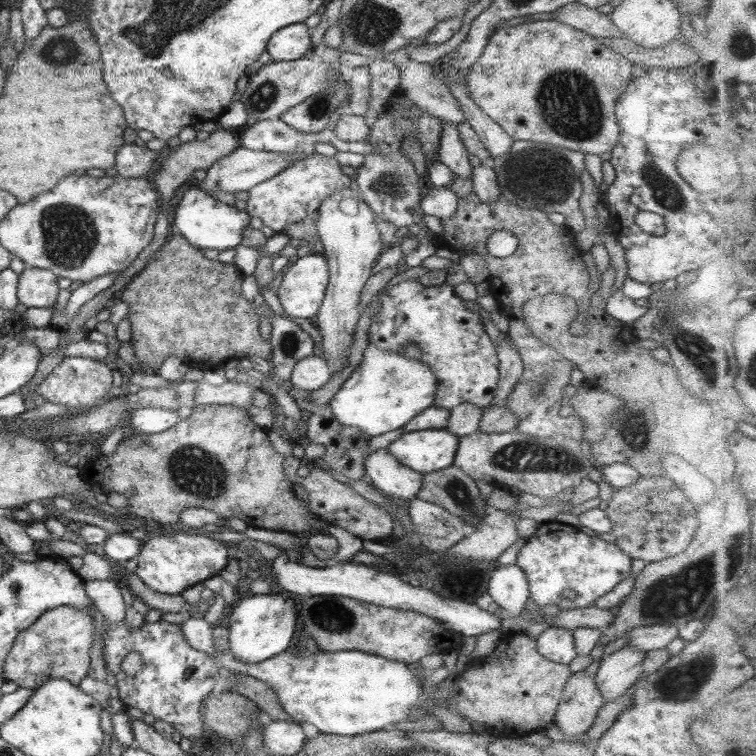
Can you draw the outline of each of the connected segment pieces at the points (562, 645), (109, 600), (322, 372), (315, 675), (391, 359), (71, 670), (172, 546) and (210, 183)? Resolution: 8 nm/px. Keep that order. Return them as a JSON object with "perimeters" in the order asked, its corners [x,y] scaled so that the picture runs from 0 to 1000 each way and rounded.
{"perimeters":[[[[725,829],[710,845],[710,861],[730,876],[754,878],[763,868],[757,835],[741,829]]],[[[146,766],[112,769],[112,782],[130,810],[138,815],[140,825],[155,824],[164,819],[168,804],[164,792],[161,792],[156,771]]],[[[417,467],[392,481],[384,504],[394,516],[414,519],[433,508],[439,495],[439,487],[429,479],[429,474]]],[[[266,813],[251,815],[249,820],[238,825],[246,847],[265,862],[283,869],[295,885],[306,889],[319,889],[328,894],[352,902],[365,915],[372,934],[388,950],[394,951],[397,958],[405,955],[418,960],[425,970],[444,971],[447,974],[468,974],[499,966],[516,966],[520,958],[537,954],[546,937],[560,926],[561,911],[557,897],[546,885],[548,878],[537,878],[528,873],[519,873],[496,865],[470,860],[451,860],[444,862],[415,862],[413,868],[403,868],[390,851],[381,860],[344,874],[343,877],[324,877],[316,874],[304,860],[284,861],[282,832],[284,827],[275,824]]],[[[488,451],[476,484],[452,508],[435,537],[450,561],[476,566],[487,579],[503,577],[508,571],[533,566],[549,550],[574,536],[577,499],[566,481],[495,460]]],[[[82,802],[53,813],[45,825],[41,825],[33,835],[26,835],[20,844],[13,862],[8,866],[4,878],[7,901],[16,899],[24,907],[49,911],[66,898],[85,898],[95,905],[104,906],[106,901],[115,894],[120,868],[118,866],[124,849],[123,817],[114,808],[103,808],[93,802]]],[[[262,702],[230,709],[209,709],[189,721],[183,731],[183,750],[179,757],[193,775],[218,787],[238,787],[243,780],[288,762],[302,746],[303,722],[291,714],[272,710]]],[[[316,193],[307,204],[287,212],[276,225],[272,225],[274,231],[270,239],[265,242],[257,241],[257,246],[275,254],[275,257],[287,251],[296,251],[296,254],[307,257],[317,254],[317,251],[329,253],[335,246],[370,230],[373,225],[392,213],[393,209],[389,205],[351,198],[337,200]]]]}

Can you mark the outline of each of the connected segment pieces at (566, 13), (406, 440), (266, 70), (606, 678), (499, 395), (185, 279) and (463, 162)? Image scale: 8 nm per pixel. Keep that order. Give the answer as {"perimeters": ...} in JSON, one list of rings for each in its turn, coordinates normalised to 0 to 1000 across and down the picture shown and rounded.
{"perimeters":[[[[762,1],[737,11],[730,21],[733,26],[750,32],[786,50],[812,50],[824,48],[821,40],[808,28],[806,20],[794,17]]],[[[590,567],[537,570],[513,591],[529,614],[561,630],[599,618],[607,577]]],[[[396,77],[385,81],[357,81],[347,87],[340,98],[325,103],[320,111],[319,135],[324,139],[331,163],[347,159],[369,157],[388,140],[401,136],[410,126],[423,120],[437,120],[452,99],[448,86]]],[[[824,856],[795,873],[787,898],[802,930],[823,921],[843,902],[851,889],[853,865],[839,856]]],[[[668,444],[660,452],[657,471],[660,476],[660,508],[656,516],[656,526],[648,532],[648,537],[665,537],[667,532],[677,521],[692,496],[692,480],[680,455],[668,451]]],[[[225,310],[212,331],[198,339],[188,358],[175,365],[156,392],[171,402],[169,423],[175,434],[175,459],[185,480],[208,491],[217,478],[231,471],[251,485],[286,488],[307,475],[332,471],[357,478],[360,455],[344,442],[344,419],[332,402],[317,389],[317,378],[325,365],[307,349],[294,349],[269,337],[265,328],[254,325],[243,312]]],[[[587,160],[578,209],[585,217],[593,220],[603,234],[624,235],[626,221],[619,213],[620,201],[603,167],[598,161]]]]}

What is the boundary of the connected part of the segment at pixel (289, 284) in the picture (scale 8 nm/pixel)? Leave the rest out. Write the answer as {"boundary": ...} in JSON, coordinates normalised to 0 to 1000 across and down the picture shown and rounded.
{"boundary":[[[426,336],[401,339],[378,357],[365,389],[381,418],[414,423],[435,377],[435,352]]]}

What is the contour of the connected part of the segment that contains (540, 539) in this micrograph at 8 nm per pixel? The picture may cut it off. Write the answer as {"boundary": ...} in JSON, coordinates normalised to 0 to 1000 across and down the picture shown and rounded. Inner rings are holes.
{"boundary":[[[728,689],[714,692],[704,709],[688,725],[683,746],[694,757],[700,767],[700,790],[718,806],[722,800],[738,800],[742,808],[775,804],[786,800],[786,795],[799,786],[804,786],[819,770],[835,762],[835,735],[829,734],[815,718],[794,714],[774,700],[751,692]],[[749,780],[759,780],[759,794],[746,794],[743,786]]]}

